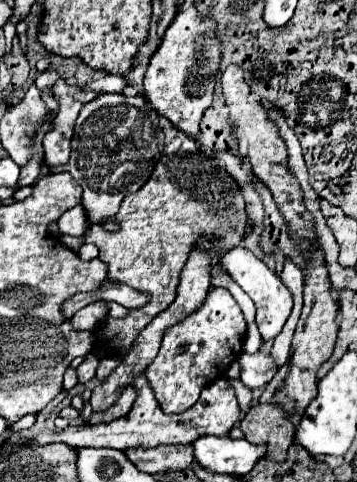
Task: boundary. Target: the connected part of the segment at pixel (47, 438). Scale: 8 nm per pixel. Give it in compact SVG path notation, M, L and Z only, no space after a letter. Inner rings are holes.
M141 375L137 379L137 383L133 383L133 387L137 389L137 401L131 409L129 415L115 419L111 423L101 423L101 425L85 425L85 423L73 423L65 429L47 429L47 431L39 431L35 435L31 435L31 443L35 445L51 445L51 443L67 443L75 449L81 447L111 447L111 449L121 449L125 451L127 447L145 447L153 448L163 444L191 444L195 439L203 437L203 435L227 435L231 431L231 427L237 423L237 419L241 419L241 409L235 397L233 387L229 385L229 379L221 377L217 381L213 381L211 385L207 385L201 391L199 401L189 407L183 413L177 415L167 415L161 411L161 407L157 405L153 391L149 389L149 381L145 375Z

